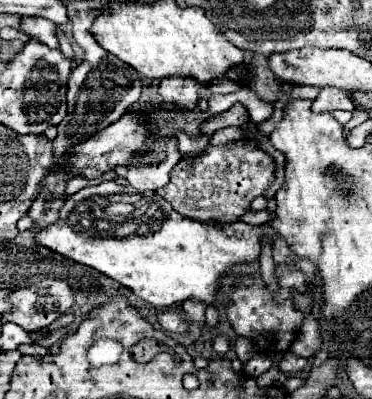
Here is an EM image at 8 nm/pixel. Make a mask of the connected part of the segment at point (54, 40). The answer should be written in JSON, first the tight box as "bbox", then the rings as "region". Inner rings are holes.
{"bbox":[20,16,58,48],"region":[[[20,16],[20,30],[32,38],[38,40],[42,44],[46,44],[48,48],[58,48],[58,26],[52,24],[46,18],[38,18],[38,16]]]}

